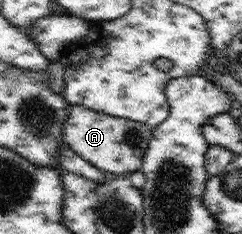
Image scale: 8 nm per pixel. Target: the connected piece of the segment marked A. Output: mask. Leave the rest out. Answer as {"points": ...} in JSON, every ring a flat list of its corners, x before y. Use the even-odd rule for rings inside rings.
{"points":[[71,105,67,120,63,124,63,140,71,150,106,175,128,175,140,170,147,143,153,132,149,126,141,122,125,122,125,120,127,118,113,118,113,116,97,114,95,110,85,110,81,106]]}

